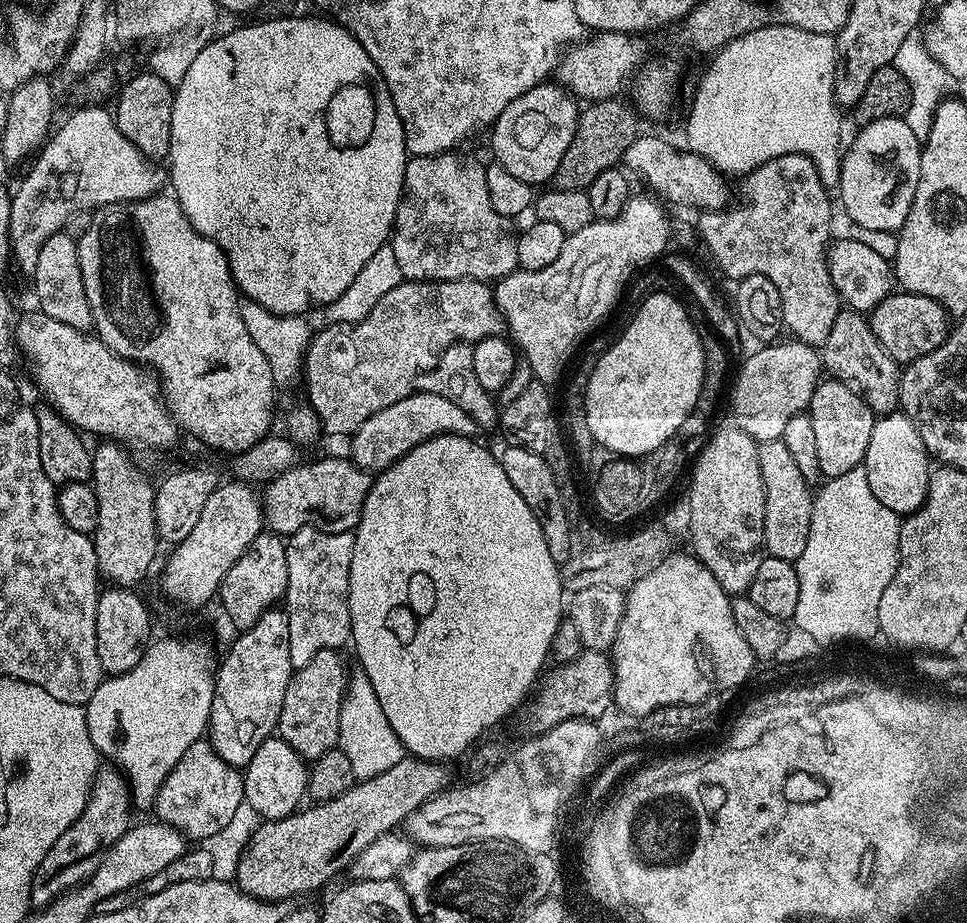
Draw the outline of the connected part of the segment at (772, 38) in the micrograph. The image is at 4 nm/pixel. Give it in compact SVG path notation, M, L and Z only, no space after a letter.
M771 23L767 28L759 28L750 34L742 34L731 40L728 45L711 57L712 65L704 72L700 85L696 88L696 97L692 100L692 113L688 116L688 125L684 128L684 136L688 139L687 151L706 158L715 167L725 174L740 172L747 174L762 166L768 160L773 160L786 154L808 156L818 170L818 178L825 186L832 186L840 179L841 149L836 149L840 144L840 115L841 109L834 98L834 74L836 73L836 42L832 36L826 34L810 34L806 30L798 30L789 24Z

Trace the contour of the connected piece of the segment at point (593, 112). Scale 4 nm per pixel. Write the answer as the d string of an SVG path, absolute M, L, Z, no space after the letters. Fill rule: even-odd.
M613 98L589 103L581 111L574 138L570 146L566 146L566 154L562 154L562 162L558 162L558 170L552 175L551 183L562 190L588 189L598 174L617 167L623 161L626 146L630 146L641 131L639 123L638 113L627 99Z

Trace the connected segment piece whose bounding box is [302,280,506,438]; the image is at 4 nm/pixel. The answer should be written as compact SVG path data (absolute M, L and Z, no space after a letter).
M404 280L398 286L394 286L394 290L390 290L390 294L382 294L382 298L378 298L378 306L374 306L374 310L370 310L370 314L366 314L366 318L362 318L357 324L324 326L321 332L319 329L313 335L312 342L308 346L308 353L304 356L304 371L302 373L302 385L304 384L305 390L308 391L307 407L314 409L320 420L321 429L327 435L329 432L332 436L351 437L352 433L358 431L362 426L362 422L366 422L366 418L378 414L378 410L386 410L386 406L394 406L394 402L398 402L402 398L412 395L417 378L422 373L429 372L450 345L475 342L487 336L498 336L505 331L505 328L504 317L496 309L496 297L491 283L483 280Z

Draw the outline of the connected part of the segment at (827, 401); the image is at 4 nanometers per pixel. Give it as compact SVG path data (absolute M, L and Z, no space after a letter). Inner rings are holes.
M831 378L821 379L816 385L812 401L808 403L807 413L814 422L814 435L818 445L818 466L820 475L824 478L831 478L847 471L854 470L855 467L863 465L866 446L870 446L870 434L874 434L874 426L878 419L877 413L866 406L866 402L850 386Z

